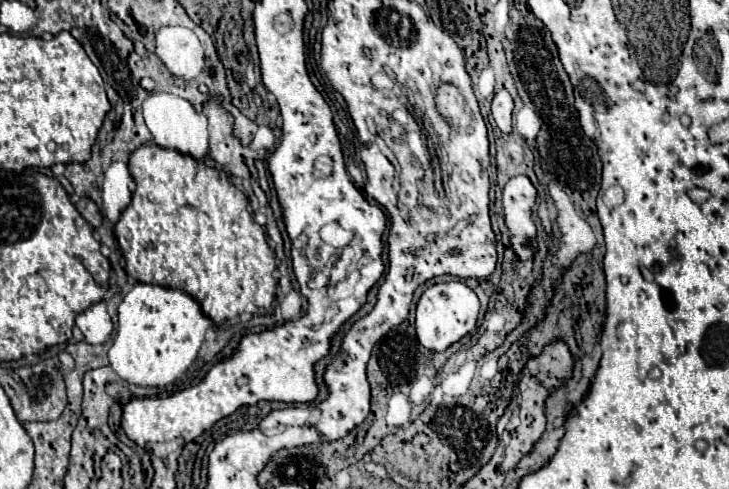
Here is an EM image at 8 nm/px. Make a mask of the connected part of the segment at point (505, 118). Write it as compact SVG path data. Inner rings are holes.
M501 89L493 103L491 103L491 113L495 123L511 123L511 113L513 113L513 99L507 89Z

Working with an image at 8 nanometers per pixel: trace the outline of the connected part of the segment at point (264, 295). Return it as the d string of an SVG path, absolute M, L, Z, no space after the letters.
M143 145L139 149L135 149L129 157L129 171L137 183L137 189L133 193L133 199L129 203L129 207L121 213L121 219L115 225L115 237L119 243L119 249L125 257L125 271L129 277L133 277L139 283L149 283L149 285L161 285L161 287L171 287L171 289L179 289L185 291L187 295L191 295L203 309L203 313L217 325L225 325L229 323L229 319L237 319L241 313L247 315L273 315L273 301L275 301L275 289L277 289L277 281L273 277L275 271L275 261L273 261L273 251L267 245L265 239L265 229L261 225L257 225L251 217L251 213L247 211L247 197L243 191L239 191L237 187L233 187L233 183L227 177L221 177L217 169L213 167L205 167L203 161L189 157L189 155L181 155L177 151L169 151L157 145Z

